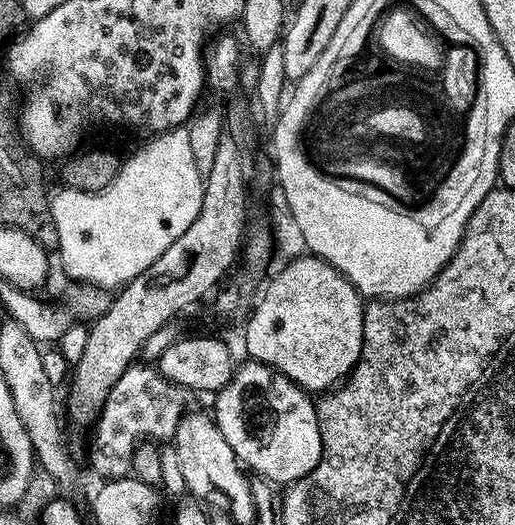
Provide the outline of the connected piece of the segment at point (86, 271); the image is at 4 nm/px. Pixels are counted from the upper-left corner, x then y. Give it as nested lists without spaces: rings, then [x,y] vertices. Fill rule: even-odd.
[[[186,127],[174,128],[172,131],[158,133],[151,138],[147,144],[143,145],[139,150],[135,151],[127,160],[126,158],[120,163],[119,170],[113,178],[113,182],[109,187],[97,192],[87,192],[76,190],[74,188],[63,186],[62,189],[50,195],[50,216],[51,224],[55,228],[55,250],[59,252],[59,260],[64,272],[69,276],[70,281],[86,284],[94,284],[98,289],[117,290],[124,286],[127,282],[137,277],[149,268],[193,224],[197,213],[201,210],[201,198],[203,197],[203,181],[204,175],[197,168],[197,160],[195,160],[192,151],[189,132]]]

